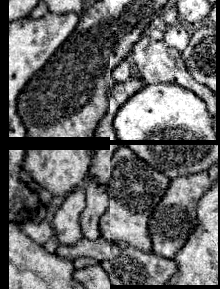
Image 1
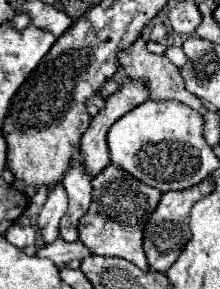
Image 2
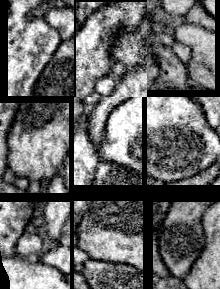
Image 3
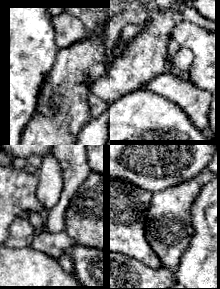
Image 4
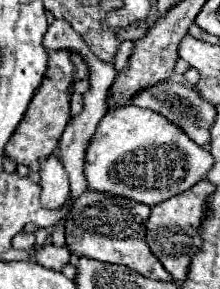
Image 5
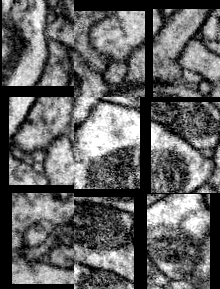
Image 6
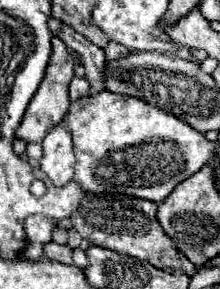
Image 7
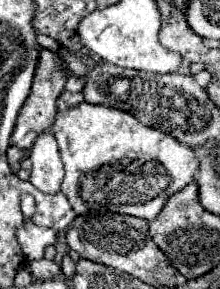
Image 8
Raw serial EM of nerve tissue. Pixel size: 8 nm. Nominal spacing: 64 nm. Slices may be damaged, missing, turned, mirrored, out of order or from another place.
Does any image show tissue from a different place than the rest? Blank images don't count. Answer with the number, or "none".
none

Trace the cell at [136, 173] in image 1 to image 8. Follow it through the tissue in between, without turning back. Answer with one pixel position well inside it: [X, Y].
[124, 242]

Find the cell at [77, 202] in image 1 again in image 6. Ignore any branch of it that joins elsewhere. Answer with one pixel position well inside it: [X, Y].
[61, 167]

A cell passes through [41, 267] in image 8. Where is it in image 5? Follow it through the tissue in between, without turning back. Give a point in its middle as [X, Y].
[58, 258]

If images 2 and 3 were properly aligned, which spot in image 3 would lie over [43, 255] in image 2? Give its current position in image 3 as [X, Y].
[48, 261]

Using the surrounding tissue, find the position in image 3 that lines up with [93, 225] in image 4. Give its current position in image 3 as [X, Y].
[100, 240]

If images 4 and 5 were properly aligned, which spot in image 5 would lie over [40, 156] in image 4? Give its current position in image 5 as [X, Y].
[45, 167]

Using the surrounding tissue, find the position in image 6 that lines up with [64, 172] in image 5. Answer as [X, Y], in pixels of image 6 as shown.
[73, 164]

